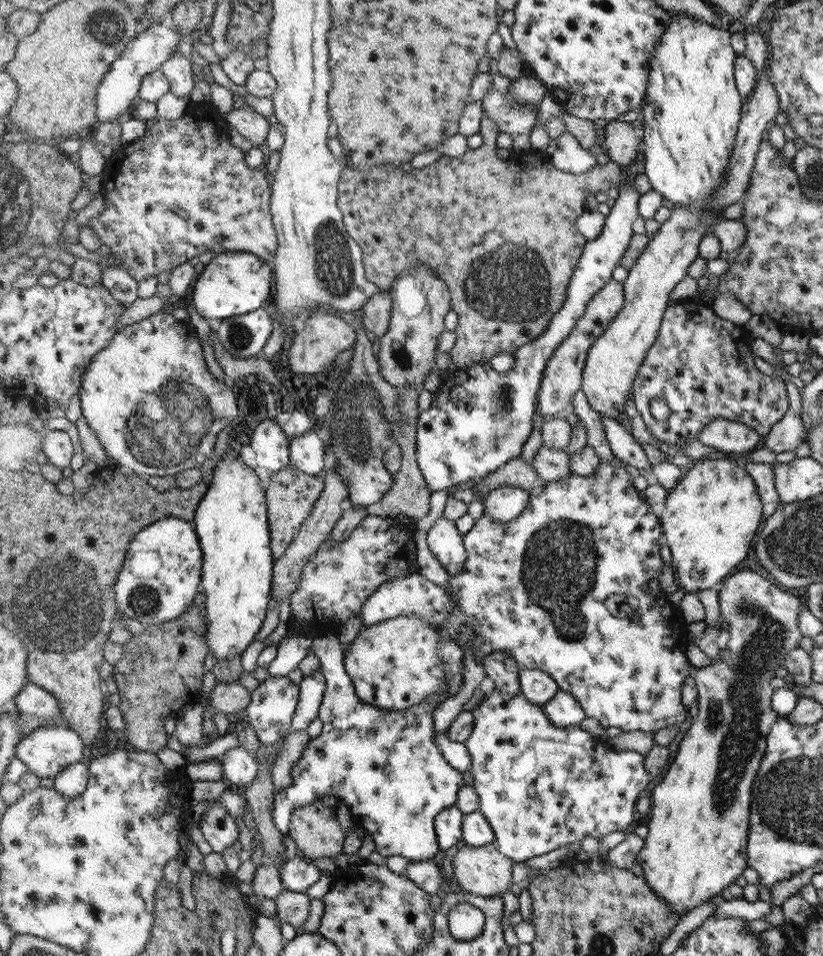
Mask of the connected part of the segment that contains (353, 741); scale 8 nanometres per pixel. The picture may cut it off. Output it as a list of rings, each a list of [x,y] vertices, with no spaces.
[[[324,633],[312,637],[312,652],[319,658],[320,670],[325,678],[325,691],[319,706],[319,718],[323,722],[322,734],[310,740],[302,756],[291,770],[291,783],[281,788],[274,797],[273,821],[284,835],[288,834],[292,813],[296,807],[317,801],[323,796],[335,796],[345,804],[357,821],[357,826],[368,831],[375,842],[375,851],[383,857],[404,856],[409,862],[433,860],[439,851],[438,835],[435,833],[435,818],[444,809],[455,804],[459,790],[464,786],[462,773],[450,766],[435,743],[436,731],[432,712],[450,696],[458,694],[463,683],[462,656],[464,647],[452,641],[447,634],[441,636],[439,654],[451,684],[441,694],[435,694],[411,708],[388,711],[362,702],[355,691],[351,675],[344,666],[344,646],[337,633]]]

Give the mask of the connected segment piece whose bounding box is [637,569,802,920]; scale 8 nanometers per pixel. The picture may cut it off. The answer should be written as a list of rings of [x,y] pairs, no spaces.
[[[741,569],[727,579],[728,580],[724,582],[724,586],[722,586],[722,590],[719,592],[718,604],[721,616],[720,624],[722,620],[728,620],[727,630],[730,634],[730,639],[728,640],[726,648],[730,651],[730,655],[728,659],[723,659],[722,656],[720,656],[713,664],[700,669],[695,669],[693,666],[693,678],[699,690],[697,698],[697,704],[699,705],[698,715],[695,721],[690,722],[685,728],[686,735],[679,744],[678,753],[676,757],[674,757],[670,769],[663,778],[655,782],[649,789],[648,794],[651,798],[649,833],[644,839],[643,847],[637,856],[637,863],[643,868],[643,877],[659,897],[666,899],[669,905],[677,910],[679,920],[690,910],[696,908],[696,906],[707,902],[708,899],[712,900],[716,894],[721,894],[724,887],[734,883],[736,878],[742,876],[742,870],[746,868],[746,844],[748,844],[750,830],[749,810],[753,785],[758,778],[761,761],[765,756],[765,750],[767,750],[768,734],[771,733],[772,725],[774,725],[781,716],[779,712],[774,710],[772,704],[772,697],[775,690],[770,685],[770,680],[777,675],[783,674],[785,658],[789,652],[798,648],[798,644],[800,644],[800,640],[802,640],[802,632],[800,632],[800,627],[798,626],[802,602],[800,602],[796,596],[792,596],[792,594],[780,590],[778,585],[774,586],[772,582],[766,580],[766,576],[764,578],[760,576],[760,571],[753,569]]]

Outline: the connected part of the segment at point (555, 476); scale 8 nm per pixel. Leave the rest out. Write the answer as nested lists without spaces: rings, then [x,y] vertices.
[[[541,446],[530,464],[542,482],[558,482],[574,474],[570,469],[570,460],[566,450],[552,450]]]

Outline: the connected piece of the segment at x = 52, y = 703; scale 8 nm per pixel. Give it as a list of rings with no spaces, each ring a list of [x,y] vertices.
[[[31,681],[17,696],[15,705],[22,713],[35,716],[38,720],[52,719],[52,717],[54,719],[62,718],[61,702],[58,697]]]

